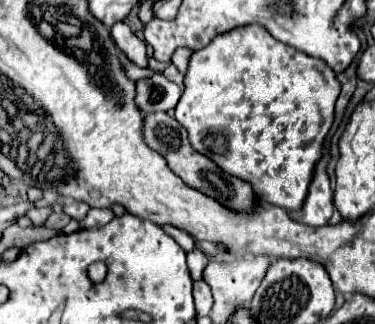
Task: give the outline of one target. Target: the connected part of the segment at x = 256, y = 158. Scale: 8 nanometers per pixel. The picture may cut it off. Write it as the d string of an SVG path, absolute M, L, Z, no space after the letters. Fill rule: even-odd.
M246 25L246 27L234 29L230 33L218 35L214 41L210 41L210 45L206 49L200 49L200 51L192 53L190 63L188 63L188 71L184 75L184 93L182 93L182 97L176 105L176 121L188 131L190 143L198 153L210 157L222 171L252 183L254 193L258 195L260 201L278 205L278 207L288 209L288 211L296 211L296 209L302 207L302 201L306 199L308 185L310 185L312 173L314 173L314 165L318 163L318 157L322 153L324 137L328 135L328 131L332 127L332 121L334 121L334 103L336 103L338 95L340 95L340 83L338 83L336 73L332 71L332 67L326 65L326 61L314 59L314 57L310 57L310 55L306 55L298 49L292 49L292 47L280 43L266 29L262 29L262 25Z

